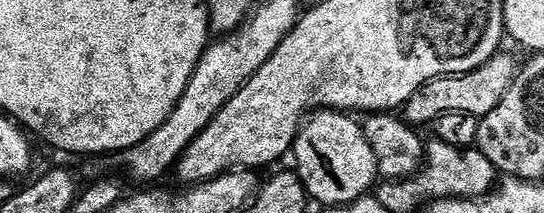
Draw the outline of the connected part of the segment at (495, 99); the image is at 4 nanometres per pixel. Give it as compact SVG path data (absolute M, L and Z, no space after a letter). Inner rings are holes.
M502 50L476 70L429 80L427 84L420 86L416 94L412 94L410 101L404 105L404 119L410 127L422 130L425 129L425 124L426 127L433 125L434 120L440 118L440 114L452 114L452 110L457 110L460 114L476 114L479 118L486 116L496 110L496 106L500 106L504 94L518 75L519 67L519 61L514 61L506 50Z

